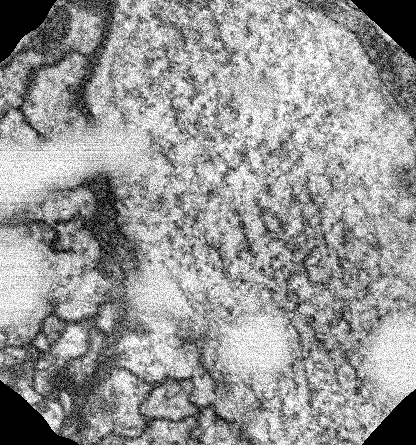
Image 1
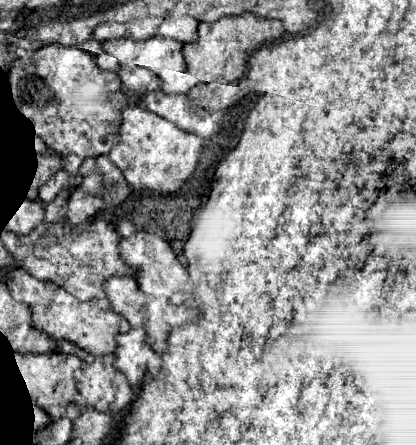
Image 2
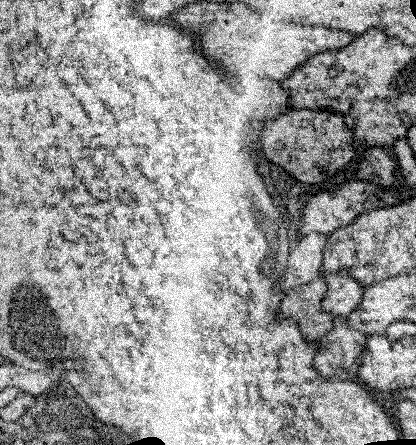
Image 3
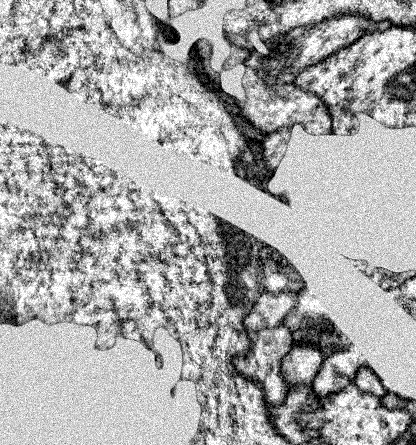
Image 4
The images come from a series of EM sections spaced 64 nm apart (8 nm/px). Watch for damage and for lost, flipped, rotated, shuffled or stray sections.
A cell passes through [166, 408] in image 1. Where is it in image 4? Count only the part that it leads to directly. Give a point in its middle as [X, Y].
[303, 361]

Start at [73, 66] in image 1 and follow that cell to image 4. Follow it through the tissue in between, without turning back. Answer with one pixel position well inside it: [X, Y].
[269, 107]

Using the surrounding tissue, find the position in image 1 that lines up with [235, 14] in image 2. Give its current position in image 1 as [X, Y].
[40, 84]

